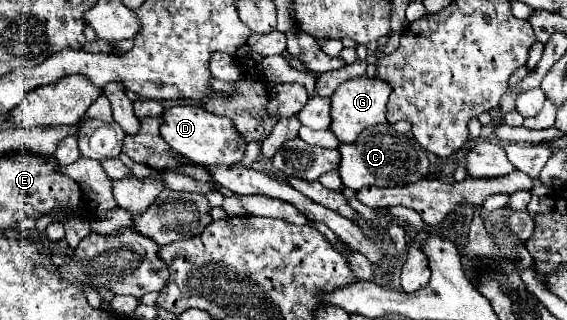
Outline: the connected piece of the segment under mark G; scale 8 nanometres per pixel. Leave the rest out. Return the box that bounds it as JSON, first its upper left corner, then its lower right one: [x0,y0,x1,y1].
[330,77,392,143]

